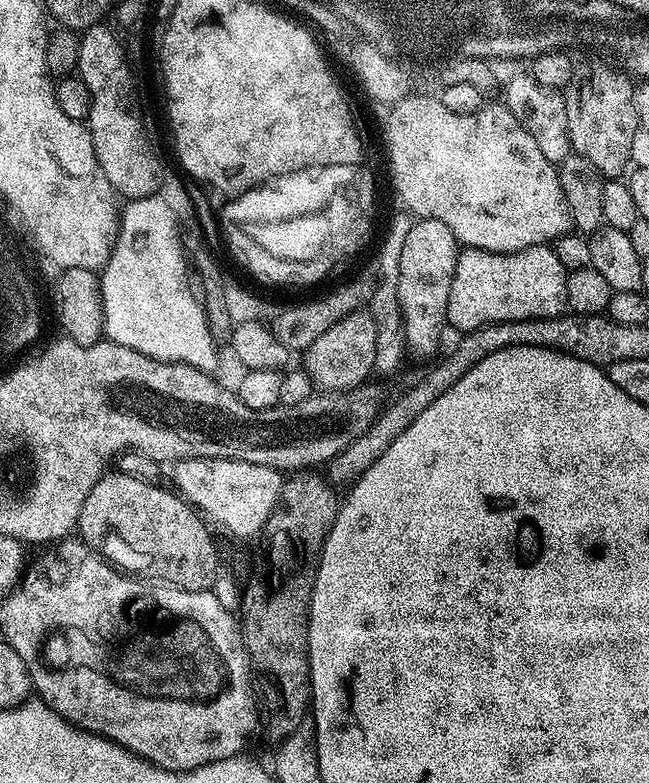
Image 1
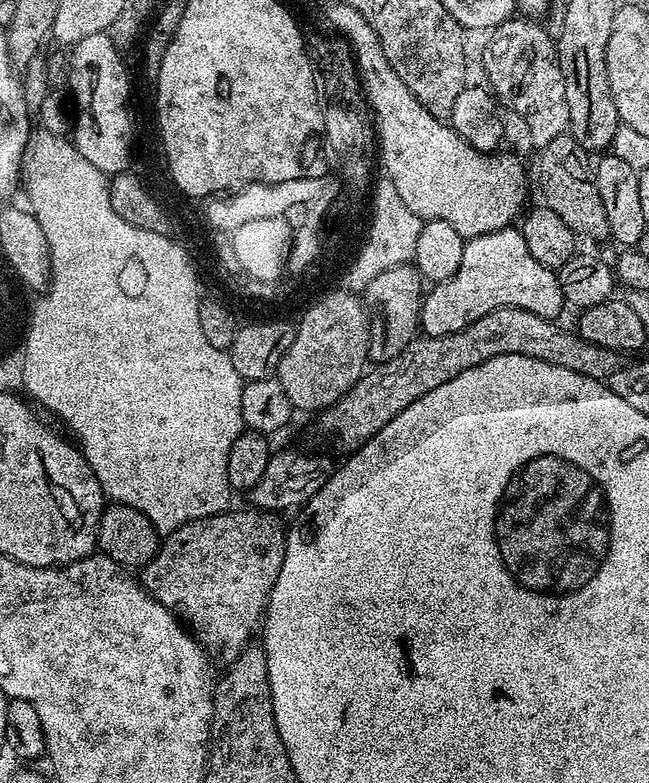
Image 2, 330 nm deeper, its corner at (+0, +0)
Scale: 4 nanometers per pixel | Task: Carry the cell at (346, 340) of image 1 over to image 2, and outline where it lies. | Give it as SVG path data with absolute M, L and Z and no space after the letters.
M411 263L399 264L390 270L382 270L378 278L370 281L370 286L362 289L363 299L370 313L370 327L372 329L372 339L368 341L368 359L376 364L384 364L390 358L394 358L408 345L411 340L417 339L420 326L420 305L422 303L422 277L417 268Z

